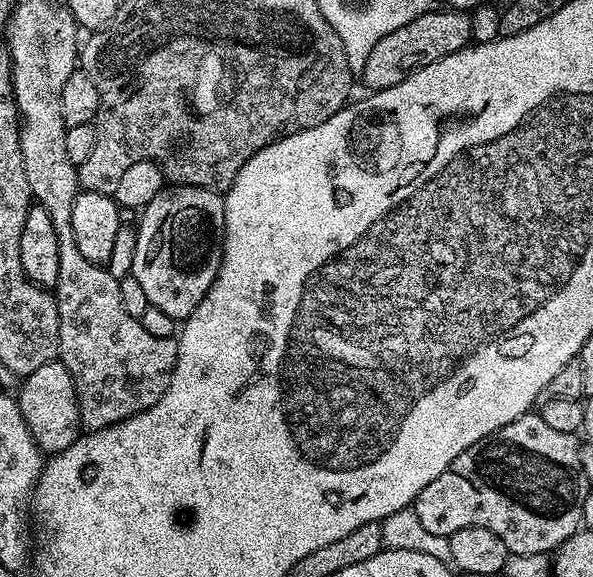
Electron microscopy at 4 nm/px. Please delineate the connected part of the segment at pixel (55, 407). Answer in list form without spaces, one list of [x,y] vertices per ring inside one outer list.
[[[60,358],[43,362],[39,370],[24,377],[20,384],[21,392],[16,393],[17,405],[42,453],[56,454],[67,450],[67,446],[74,444],[83,432],[75,382],[71,382],[71,374],[67,366]]]

